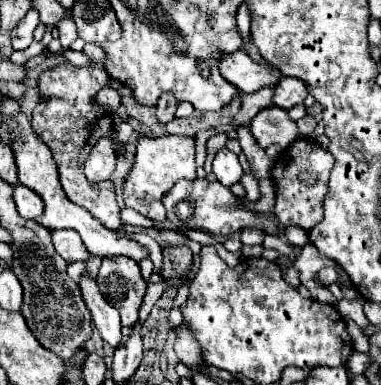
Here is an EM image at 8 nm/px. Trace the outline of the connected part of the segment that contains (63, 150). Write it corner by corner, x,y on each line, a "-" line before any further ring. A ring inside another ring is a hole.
85,45
83,53
89,57
89,67
73,67
71,63
65,63
55,69
47,69
39,75
39,95
41,101
33,111
31,123
35,123
35,129
43,139
47,139
47,145
51,147
53,159
59,167
59,179
67,193
67,197
77,203
79,207
91,211
107,229
111,231
123,231
125,223
119,217
119,205
115,199
115,185
111,181
103,183
89,183
83,173
83,163
89,157
91,149
101,137
113,139
115,127
111,121
111,115
95,101
95,95
99,89
109,87
109,75
105,71
105,51
101,45

